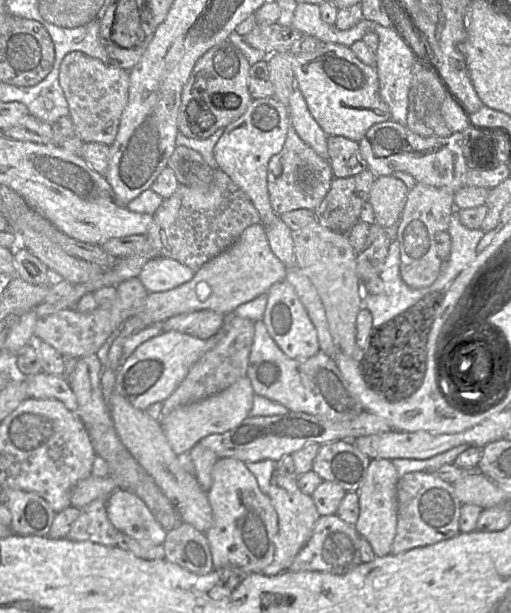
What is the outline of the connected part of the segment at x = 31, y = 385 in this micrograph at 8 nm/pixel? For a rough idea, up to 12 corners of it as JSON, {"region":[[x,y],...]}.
{"region":[[64,375],[27,377],[28,398],[56,399],[77,414],[76,395]]}

